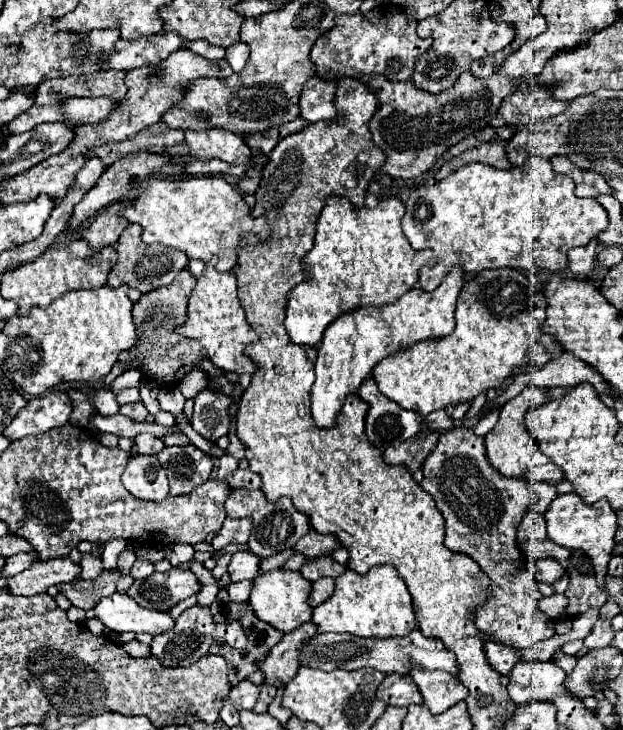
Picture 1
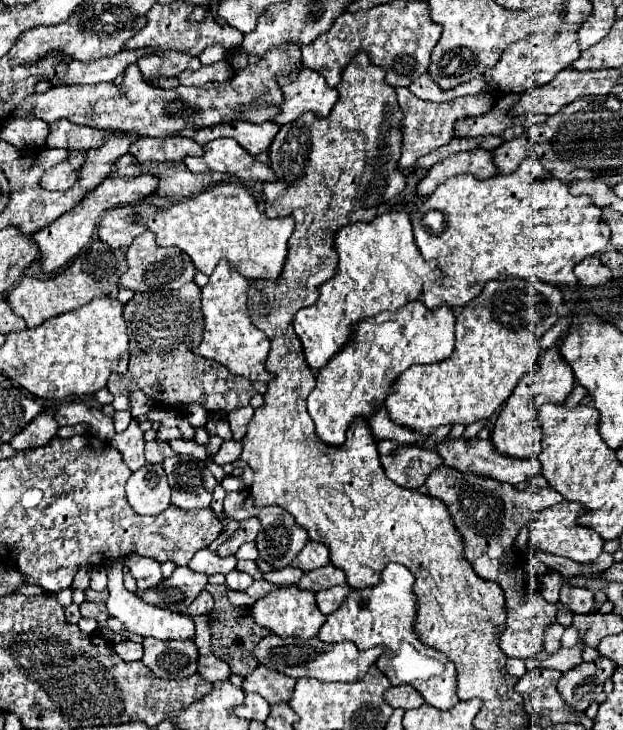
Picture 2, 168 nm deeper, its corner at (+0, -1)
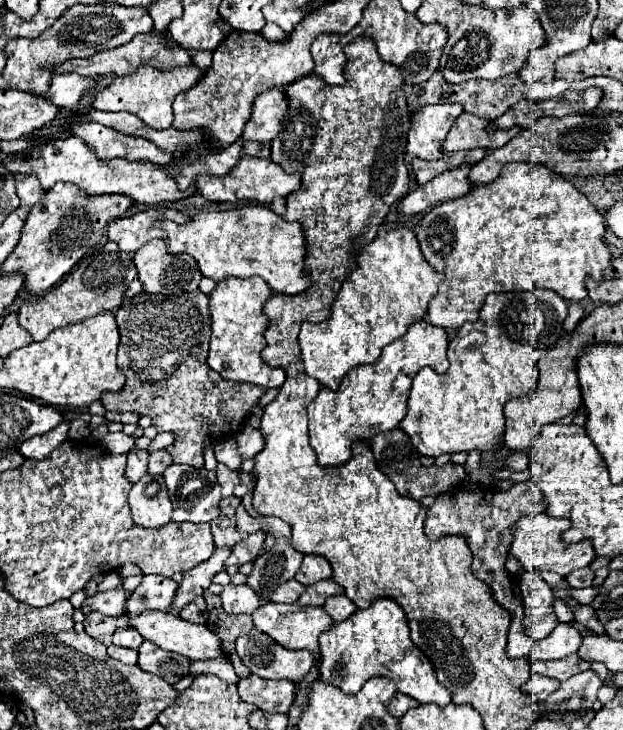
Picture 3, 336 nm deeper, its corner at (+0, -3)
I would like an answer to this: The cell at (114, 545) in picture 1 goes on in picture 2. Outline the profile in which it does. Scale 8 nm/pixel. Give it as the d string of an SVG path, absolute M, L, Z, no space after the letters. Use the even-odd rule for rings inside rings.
M113 559L107 563L105 567L107 572L107 579L109 579L109 599L105 601L111 617L119 619L121 623L125 623L125 627L131 631L131 633L137 633L137 635L143 635L143 637L155 637L155 639L163 639L163 641L185 641L185 639L195 639L195 623L191 617L183 615L183 613L173 613L173 611L165 611L157 605L151 605L151 603L145 603L141 601L135 593L127 591L123 584L123 559Z

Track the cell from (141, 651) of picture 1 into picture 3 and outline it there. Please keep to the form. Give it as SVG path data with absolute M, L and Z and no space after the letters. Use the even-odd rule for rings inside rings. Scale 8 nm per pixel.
M109 645L107 653L109 653L109 657L113 657L121 663L127 663L127 665L135 665L137 657L139 657L139 653L135 649L125 649L125 647L117 647L117 645Z

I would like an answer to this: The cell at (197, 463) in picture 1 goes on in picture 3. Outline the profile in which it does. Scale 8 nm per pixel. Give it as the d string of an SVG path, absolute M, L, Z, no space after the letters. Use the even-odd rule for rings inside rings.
M171 463L165 473L163 479L167 483L169 489L169 497L173 507L173 519L171 521L193 521L193 523L207 523L211 519L215 519L221 511L219 511L219 499L221 499L221 487L215 479L215 471L209 471L205 467L191 467L191 465L177 465Z

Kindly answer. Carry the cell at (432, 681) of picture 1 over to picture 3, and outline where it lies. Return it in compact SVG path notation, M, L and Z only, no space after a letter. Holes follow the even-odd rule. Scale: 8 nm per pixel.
M379 597L367 609L357 609L349 619L341 623L333 623L331 629L321 633L319 649L321 649L321 679L325 683L339 687L343 693L357 693L365 685L367 679L381 675L381 677L393 679L397 685L397 691L417 699L419 703L435 703L439 707L445 707L447 703L451 703L451 691L437 681L431 661L427 661L427 667L423 667L425 655L411 643L407 617L395 599Z

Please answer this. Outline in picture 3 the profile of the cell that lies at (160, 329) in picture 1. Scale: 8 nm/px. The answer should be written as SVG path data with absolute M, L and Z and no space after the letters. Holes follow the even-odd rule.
M201 291L183 293L179 297L171 295L149 295L139 293L133 299L125 301L117 311L115 319L121 333L121 345L117 355L117 367L127 377L123 389L115 393L103 393L101 401L109 411L135 411L139 415L149 415L157 431L171 431L177 435L177 441L167 447L175 463L187 463L191 467L203 467L203 439L219 439L233 435L249 411L265 395L265 387L259 385L241 385L235 381L225 381L217 371L209 369L205 357L209 349L211 335L211 315L209 315L209 297Z

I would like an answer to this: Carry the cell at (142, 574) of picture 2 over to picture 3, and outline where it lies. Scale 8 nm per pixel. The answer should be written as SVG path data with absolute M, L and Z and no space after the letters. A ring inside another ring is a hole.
M143 575L141 585L127 599L125 611L131 611L131 613L141 613L145 609L169 611L175 589L177 589L177 583L169 577Z

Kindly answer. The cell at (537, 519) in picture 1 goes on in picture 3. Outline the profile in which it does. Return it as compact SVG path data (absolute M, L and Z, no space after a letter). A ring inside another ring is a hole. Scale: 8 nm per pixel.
M585 567L585 569L575 569L571 575L565 577L567 583L575 589L583 589L583 587L591 587L593 585L593 579L595 579L595 571L591 567Z

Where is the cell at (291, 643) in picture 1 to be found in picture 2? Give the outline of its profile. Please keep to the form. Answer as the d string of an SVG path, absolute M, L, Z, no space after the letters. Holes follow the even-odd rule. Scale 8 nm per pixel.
M257 667L251 675L243 679L245 693L261 695L269 705L273 703L289 703L289 695L293 693L295 679L279 675L267 667Z

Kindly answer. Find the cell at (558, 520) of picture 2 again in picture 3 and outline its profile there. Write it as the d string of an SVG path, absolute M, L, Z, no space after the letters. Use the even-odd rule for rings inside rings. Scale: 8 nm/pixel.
M537 513L537 515L527 515L522 517L521 521L515 527L515 537L511 543L511 555L515 555L525 569L529 571L553 571L559 575L567 575L575 569L591 565L595 559L595 549L589 543L589 539L583 539L575 545L567 545L561 535L571 527L571 521L567 517L549 517L547 513Z

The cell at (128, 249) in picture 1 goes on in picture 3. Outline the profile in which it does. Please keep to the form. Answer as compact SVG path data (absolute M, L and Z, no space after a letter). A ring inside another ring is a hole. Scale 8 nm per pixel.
M153 239L145 243L133 257L133 263L139 273L139 281L143 283L143 291L147 293L161 293L161 295L173 295L173 293L185 293L195 291L199 287L199 279L203 277L197 269L197 263L187 253L167 253L163 239Z

